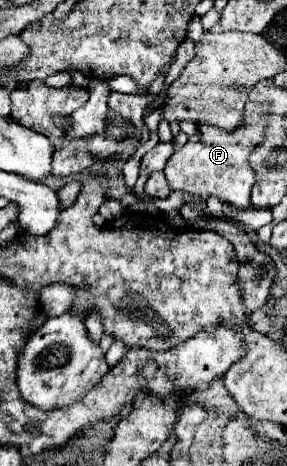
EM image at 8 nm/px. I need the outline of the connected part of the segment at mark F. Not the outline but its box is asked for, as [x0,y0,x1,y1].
[164,114,270,206]

